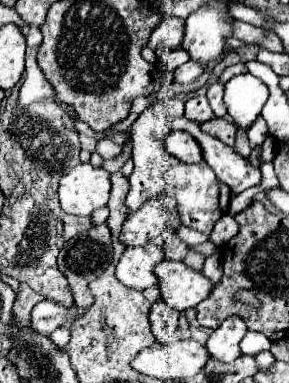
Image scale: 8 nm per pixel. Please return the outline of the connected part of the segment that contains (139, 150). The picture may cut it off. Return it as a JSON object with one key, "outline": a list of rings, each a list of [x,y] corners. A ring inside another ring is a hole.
{"outline":[[[164,100],[146,108],[138,120],[132,124],[132,158],[134,158],[134,172],[130,174],[130,192],[126,196],[126,206],[130,212],[138,210],[146,200],[156,196],[158,192],[164,192],[168,186],[176,186],[176,206],[180,212],[180,220],[184,226],[196,228],[202,234],[210,234],[216,220],[228,212],[230,206],[230,188],[220,182],[202,162],[202,166],[188,166],[184,162],[178,162],[170,154],[166,154],[166,146],[162,142],[166,140],[166,134],[170,132],[170,122],[164,114]]]}

